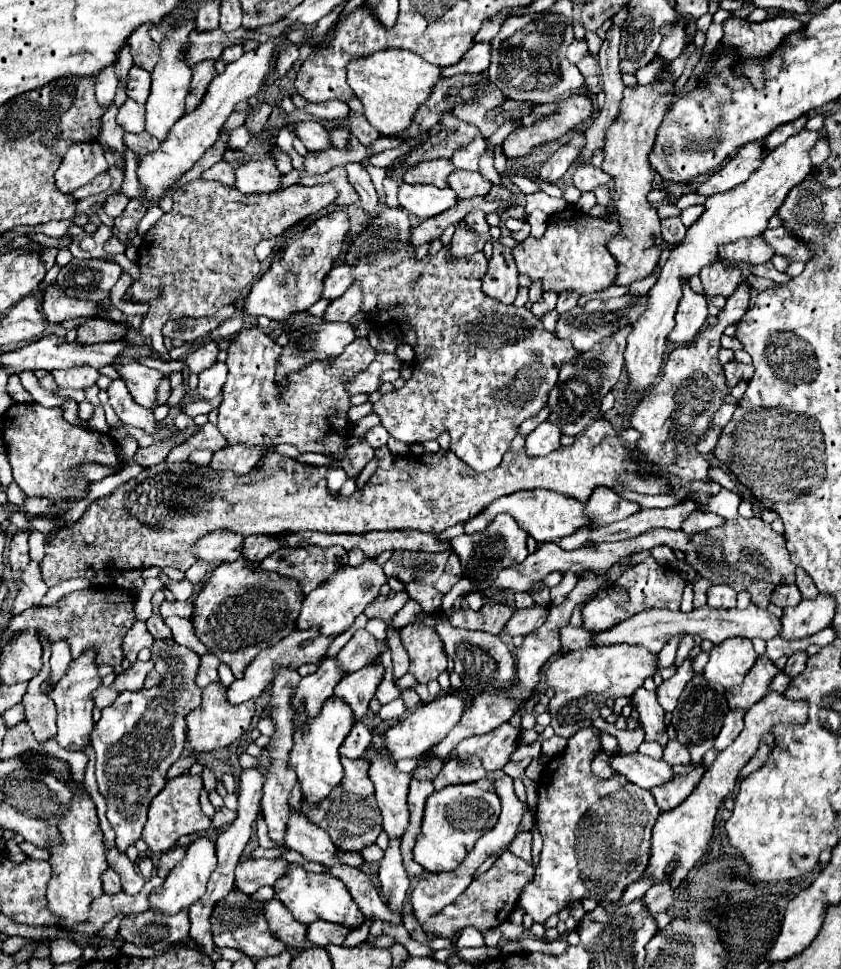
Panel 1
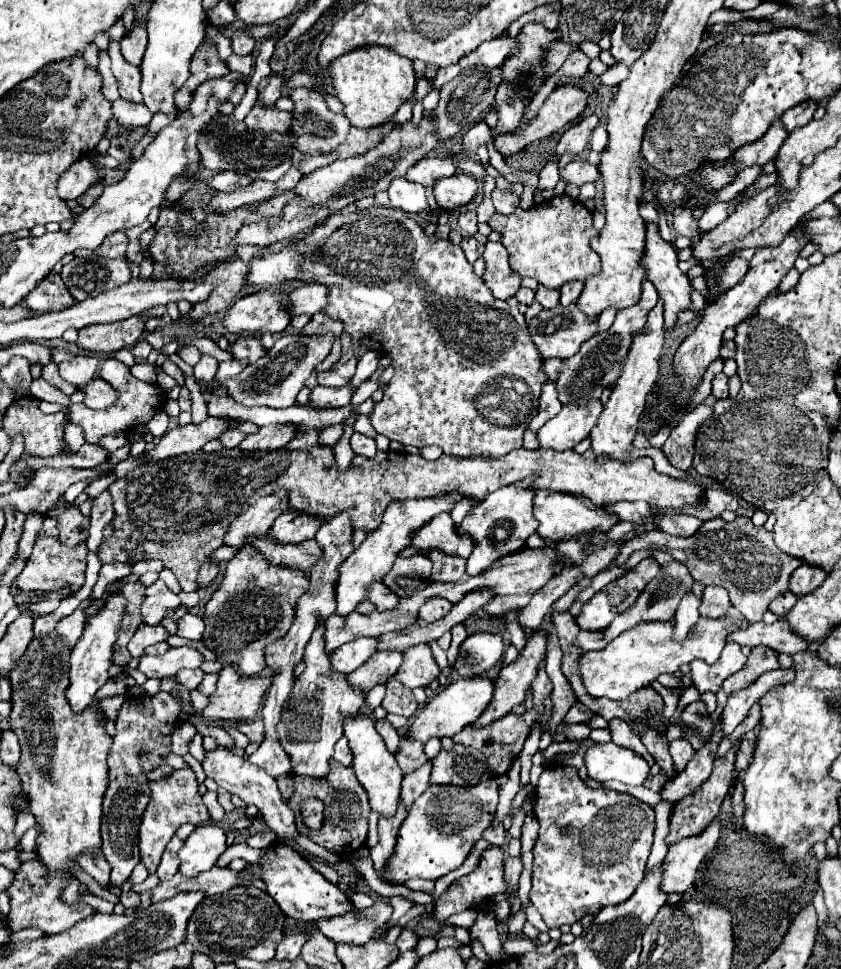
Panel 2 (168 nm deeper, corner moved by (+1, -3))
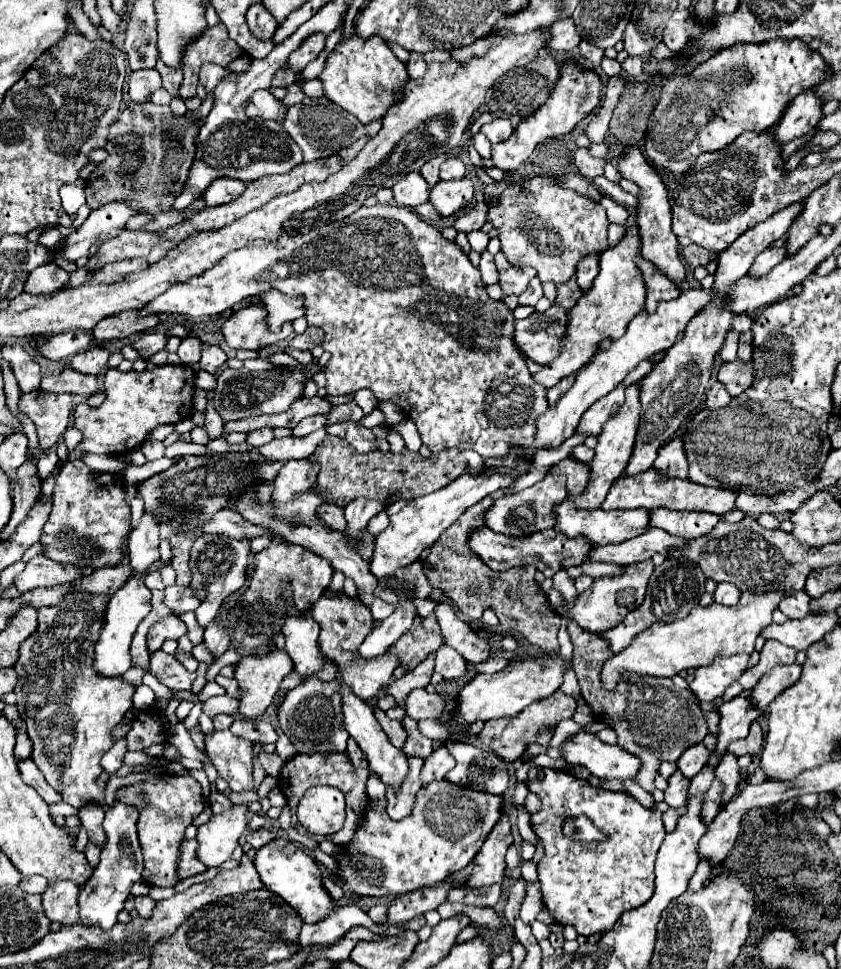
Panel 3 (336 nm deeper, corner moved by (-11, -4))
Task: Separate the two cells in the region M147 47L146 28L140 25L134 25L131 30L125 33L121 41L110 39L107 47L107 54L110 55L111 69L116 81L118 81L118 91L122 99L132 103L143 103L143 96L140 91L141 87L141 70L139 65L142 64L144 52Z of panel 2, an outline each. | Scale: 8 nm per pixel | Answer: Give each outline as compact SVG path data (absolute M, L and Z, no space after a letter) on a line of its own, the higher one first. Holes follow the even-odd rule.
M134 25L131 30L125 33L123 39L119 42L119 46L121 57L124 57L128 64L141 65L147 47L146 28Z
M110 39L107 54L110 55L112 73L118 81L120 97L132 103L143 103L143 96L140 91L140 67L128 64L128 61L121 57L119 41Z

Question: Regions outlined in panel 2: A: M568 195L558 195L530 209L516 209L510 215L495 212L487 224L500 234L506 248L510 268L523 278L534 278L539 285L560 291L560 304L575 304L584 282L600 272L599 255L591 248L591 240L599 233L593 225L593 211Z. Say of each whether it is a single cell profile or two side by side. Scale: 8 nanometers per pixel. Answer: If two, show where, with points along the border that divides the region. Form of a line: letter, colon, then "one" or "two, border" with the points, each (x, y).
A: two, border (584, 281), (579, 278), (568, 280), (560, 289)

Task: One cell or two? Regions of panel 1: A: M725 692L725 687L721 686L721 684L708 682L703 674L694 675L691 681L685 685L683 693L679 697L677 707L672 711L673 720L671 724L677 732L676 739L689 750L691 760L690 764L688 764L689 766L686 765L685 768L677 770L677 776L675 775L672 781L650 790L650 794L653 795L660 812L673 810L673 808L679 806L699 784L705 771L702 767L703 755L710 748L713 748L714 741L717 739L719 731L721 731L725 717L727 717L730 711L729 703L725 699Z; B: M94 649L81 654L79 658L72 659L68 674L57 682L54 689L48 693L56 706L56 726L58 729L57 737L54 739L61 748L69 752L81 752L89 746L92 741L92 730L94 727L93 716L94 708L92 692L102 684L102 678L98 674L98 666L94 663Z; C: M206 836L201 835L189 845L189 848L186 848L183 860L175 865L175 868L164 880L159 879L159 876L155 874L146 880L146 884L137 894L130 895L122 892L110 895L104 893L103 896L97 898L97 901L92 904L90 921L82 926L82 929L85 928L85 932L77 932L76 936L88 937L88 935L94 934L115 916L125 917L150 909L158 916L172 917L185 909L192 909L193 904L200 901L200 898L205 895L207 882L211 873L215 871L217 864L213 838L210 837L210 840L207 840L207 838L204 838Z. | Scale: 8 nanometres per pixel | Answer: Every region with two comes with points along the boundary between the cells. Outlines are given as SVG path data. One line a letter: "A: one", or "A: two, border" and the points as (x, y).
A: two, border (701, 763), (689, 773), (677, 775)
B: one
C: two, border (163, 880), (148, 894), (147, 900), (150, 908)

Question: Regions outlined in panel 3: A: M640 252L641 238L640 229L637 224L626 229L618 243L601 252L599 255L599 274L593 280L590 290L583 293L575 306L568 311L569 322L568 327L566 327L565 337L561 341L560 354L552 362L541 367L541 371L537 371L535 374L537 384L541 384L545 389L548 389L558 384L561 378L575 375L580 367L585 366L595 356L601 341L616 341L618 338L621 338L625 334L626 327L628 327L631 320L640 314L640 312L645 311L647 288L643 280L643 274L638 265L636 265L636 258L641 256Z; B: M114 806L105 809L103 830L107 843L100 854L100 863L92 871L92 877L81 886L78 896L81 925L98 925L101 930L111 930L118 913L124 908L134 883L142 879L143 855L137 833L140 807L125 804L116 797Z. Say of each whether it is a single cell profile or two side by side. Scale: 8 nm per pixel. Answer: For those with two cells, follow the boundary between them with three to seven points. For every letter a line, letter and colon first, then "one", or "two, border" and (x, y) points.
A: one
B: one

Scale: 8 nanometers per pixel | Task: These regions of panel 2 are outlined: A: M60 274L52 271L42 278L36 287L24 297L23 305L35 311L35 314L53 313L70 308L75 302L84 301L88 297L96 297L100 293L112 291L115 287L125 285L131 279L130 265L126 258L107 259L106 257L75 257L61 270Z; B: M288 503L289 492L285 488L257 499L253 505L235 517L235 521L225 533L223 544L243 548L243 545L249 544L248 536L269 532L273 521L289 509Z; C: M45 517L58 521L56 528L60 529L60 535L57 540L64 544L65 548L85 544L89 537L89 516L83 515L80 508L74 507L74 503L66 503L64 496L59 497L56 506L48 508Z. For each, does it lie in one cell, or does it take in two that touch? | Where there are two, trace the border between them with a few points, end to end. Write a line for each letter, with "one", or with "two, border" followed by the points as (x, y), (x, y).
A: two, border (60, 274), (62, 282), (75, 301)
B: one
C: one

